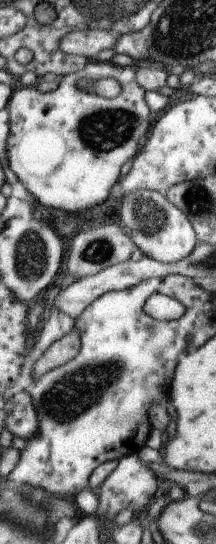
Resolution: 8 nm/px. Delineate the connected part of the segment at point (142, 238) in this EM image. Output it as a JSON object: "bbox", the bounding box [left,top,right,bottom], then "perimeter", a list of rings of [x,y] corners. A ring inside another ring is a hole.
{"bbox":[120,191,197,263],"perimeter":[[[132,191],[123,195],[120,217],[135,246],[144,256],[163,263],[173,263],[187,257],[197,245],[197,236],[189,218],[176,208],[161,192]]]}

